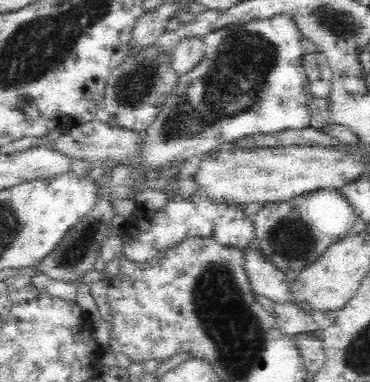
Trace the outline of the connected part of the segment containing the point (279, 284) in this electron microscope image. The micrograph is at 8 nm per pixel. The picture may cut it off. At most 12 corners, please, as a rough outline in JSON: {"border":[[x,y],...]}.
{"border":[[253,243],[244,267],[253,292],[275,304],[290,299],[290,281]]}

